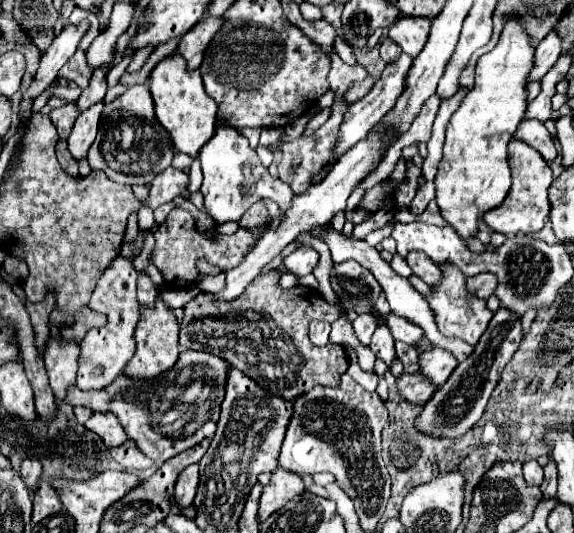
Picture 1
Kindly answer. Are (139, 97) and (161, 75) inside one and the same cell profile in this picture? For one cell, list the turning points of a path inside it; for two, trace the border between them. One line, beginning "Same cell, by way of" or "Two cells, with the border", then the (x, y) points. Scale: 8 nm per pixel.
Two cells, with the border (147, 84), (149, 86), (149, 91), (153, 96), (155, 117), (159, 120), (159, 123), (167, 130), (167, 133), (171, 138), (176, 153)

